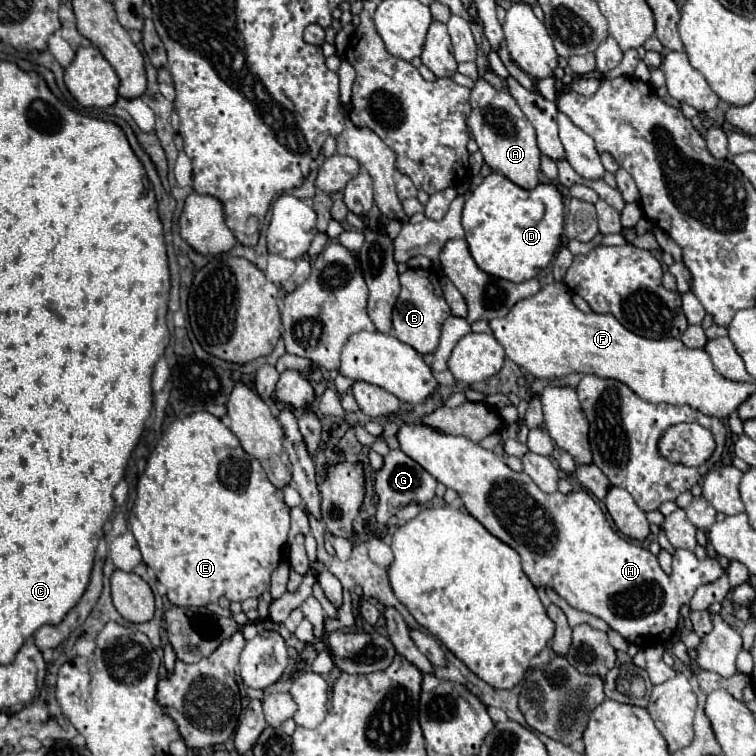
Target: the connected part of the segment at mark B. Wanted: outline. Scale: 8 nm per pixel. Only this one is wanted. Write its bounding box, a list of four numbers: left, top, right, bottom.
[393,268,451,354]

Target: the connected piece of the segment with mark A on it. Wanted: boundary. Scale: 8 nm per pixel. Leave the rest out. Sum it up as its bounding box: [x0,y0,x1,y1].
[469,78,541,188]

